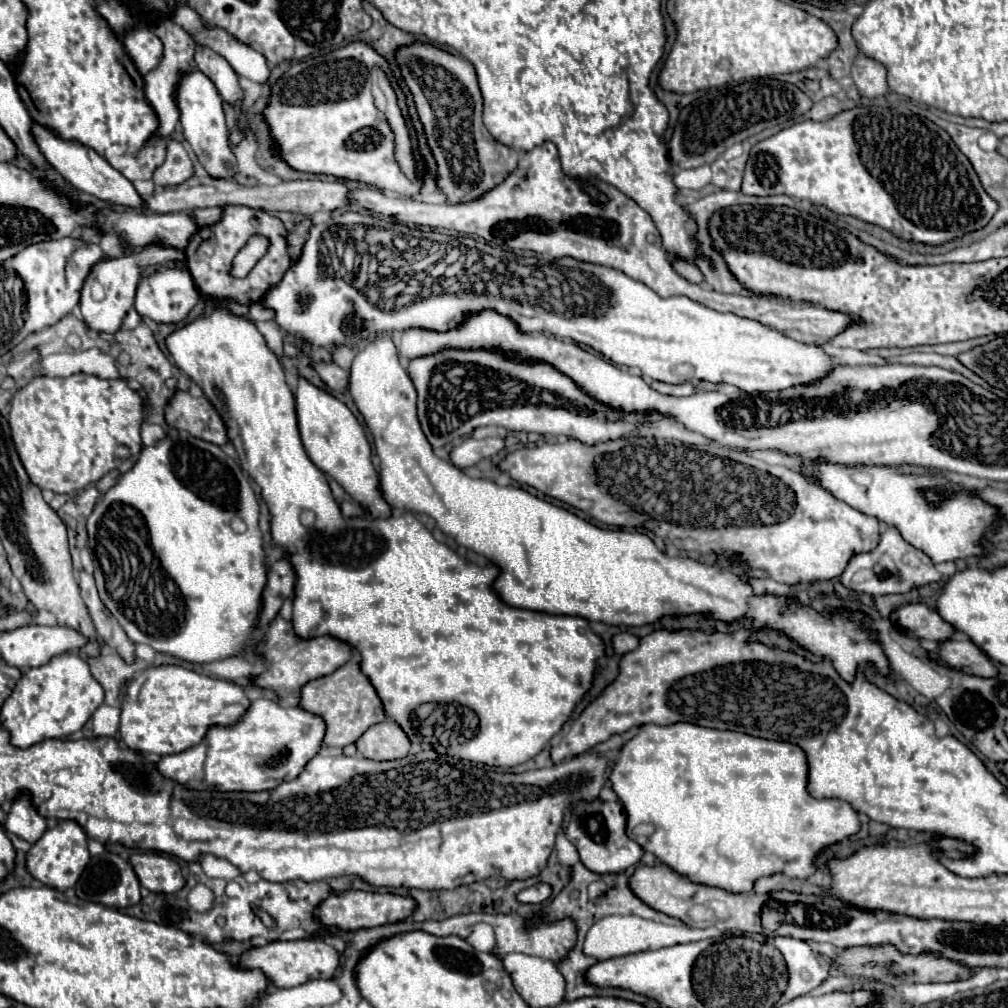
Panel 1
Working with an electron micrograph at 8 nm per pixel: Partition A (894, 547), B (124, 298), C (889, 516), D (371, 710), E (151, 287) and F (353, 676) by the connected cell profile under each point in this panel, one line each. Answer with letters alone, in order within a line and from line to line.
A
B
C
D F
E

